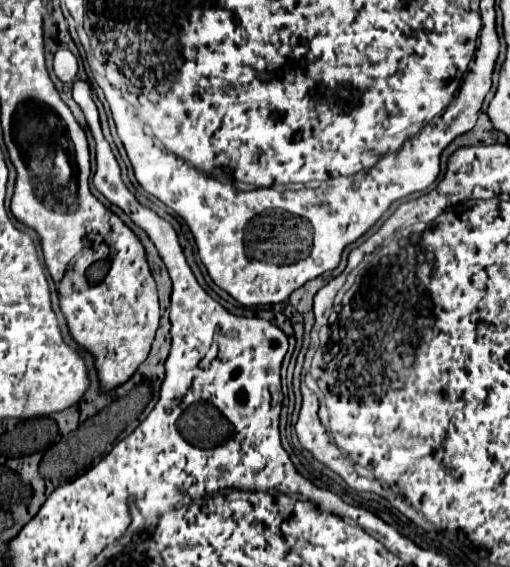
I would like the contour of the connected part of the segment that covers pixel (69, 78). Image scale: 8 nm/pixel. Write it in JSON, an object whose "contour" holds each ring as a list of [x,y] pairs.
{"contour":[[[55,52],[53,70],[61,82],[73,82],[77,74],[77,58],[71,52]]]}

